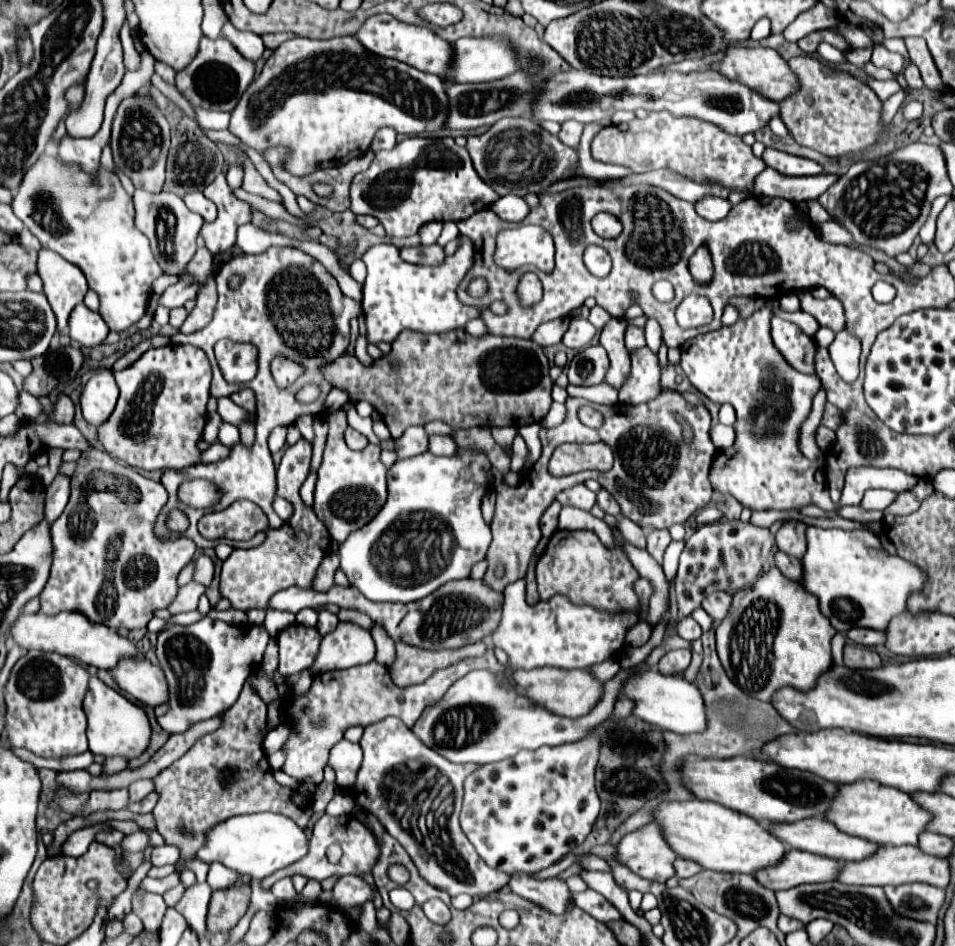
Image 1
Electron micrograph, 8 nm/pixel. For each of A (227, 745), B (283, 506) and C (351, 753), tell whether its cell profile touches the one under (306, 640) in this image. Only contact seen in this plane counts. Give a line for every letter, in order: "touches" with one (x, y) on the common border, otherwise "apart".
A: apart
B: apart
C: apart

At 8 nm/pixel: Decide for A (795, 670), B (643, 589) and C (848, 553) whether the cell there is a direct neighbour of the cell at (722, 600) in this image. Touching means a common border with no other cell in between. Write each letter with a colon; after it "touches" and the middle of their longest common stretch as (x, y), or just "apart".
A: touches (727, 612)
B: apart
C: apart

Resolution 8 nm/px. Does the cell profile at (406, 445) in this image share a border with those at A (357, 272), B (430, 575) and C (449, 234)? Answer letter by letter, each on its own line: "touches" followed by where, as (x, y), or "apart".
A: apart
B: touches (413, 456)
C: apart

